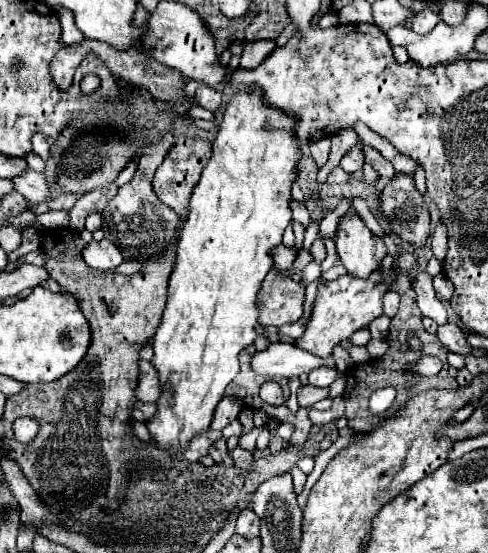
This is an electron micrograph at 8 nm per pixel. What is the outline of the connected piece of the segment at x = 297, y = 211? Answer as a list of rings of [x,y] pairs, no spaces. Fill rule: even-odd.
[[[290,201],[290,207],[292,207],[292,219],[294,221],[298,221],[304,229],[310,225],[310,213],[306,211],[306,207],[302,205],[302,203],[298,203],[298,201]]]

